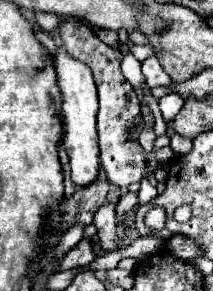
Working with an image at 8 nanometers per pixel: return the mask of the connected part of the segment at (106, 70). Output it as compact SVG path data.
M65 20L61 26L61 40L63 48L75 56L77 60L85 62L95 78L97 92L99 92L99 114L97 114L97 130L99 130L99 150L101 150L101 166L109 178L111 184L115 186L131 186L143 180L143 170L145 170L145 158L143 158L143 148L139 142L127 138L127 128L137 118L139 110L139 96L133 90L133 86L123 78L119 62L121 62L121 52L107 46L105 42L97 40L93 30L79 22L79 20Z

